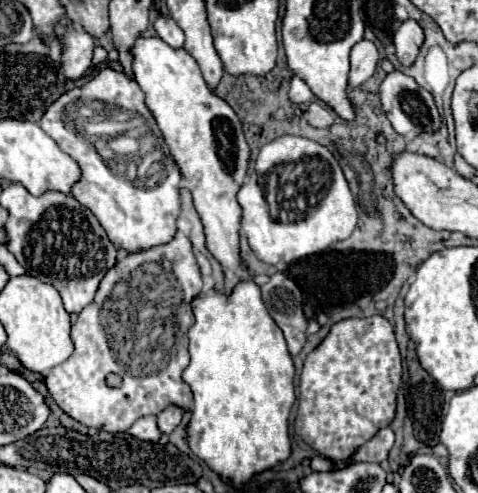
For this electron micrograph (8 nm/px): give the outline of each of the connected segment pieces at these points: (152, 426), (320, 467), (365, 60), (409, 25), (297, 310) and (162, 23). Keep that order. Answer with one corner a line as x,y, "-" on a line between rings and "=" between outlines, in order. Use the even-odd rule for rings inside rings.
140,418
128,432
130,432
130,436
144,440
144,442
158,442
160,440
160,430
156,426
156,418
=
316,455
311,458
310,467
313,471
327,472
333,469
333,462
325,457
=
362,40
350,52
350,74
348,74
348,88
362,86
376,70
378,64
378,50
372,42
=
414,20
402,22
398,26
394,34
394,48
396,48
396,58
404,68
414,64
422,44
424,44
424,32
=
286,274
270,276
270,282
262,286
264,304
286,336
288,350
296,356
306,342
306,326
308,320
302,312
302,292
294,280
=
158,14
156,20
154,20
154,30
156,30
156,34
158,34
166,44
178,46
178,48
184,46
184,34
182,34
182,28
180,28
170,16

